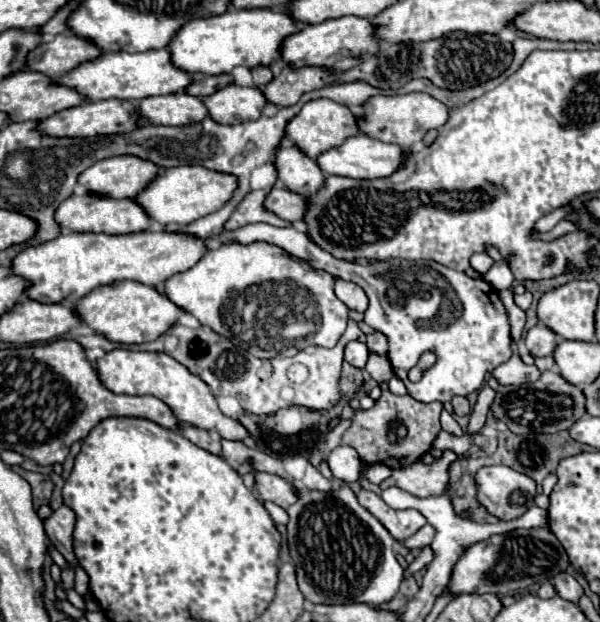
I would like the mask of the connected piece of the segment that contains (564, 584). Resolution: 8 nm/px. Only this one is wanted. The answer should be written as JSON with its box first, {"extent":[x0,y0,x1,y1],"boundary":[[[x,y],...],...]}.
{"extent":[553,572,583,602],"boundary":[[[559,572],[553,578],[553,586],[557,590],[557,594],[569,602],[579,602],[581,594],[583,594],[583,586],[577,582],[577,578],[571,572]]]}

